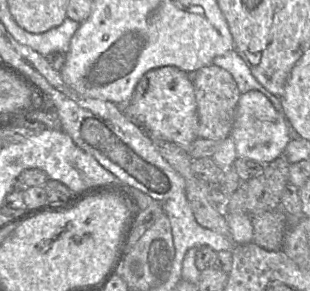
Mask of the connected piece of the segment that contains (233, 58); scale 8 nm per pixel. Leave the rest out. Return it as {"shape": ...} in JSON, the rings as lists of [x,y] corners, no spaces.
{"shape":[[[230,50],[223,55],[215,57],[213,64],[225,69],[232,75],[241,94],[251,90],[260,91],[282,113],[280,98],[270,93],[254,78],[250,68],[235,50]]]}

